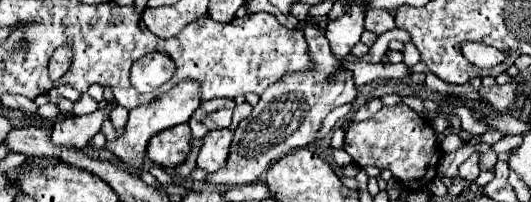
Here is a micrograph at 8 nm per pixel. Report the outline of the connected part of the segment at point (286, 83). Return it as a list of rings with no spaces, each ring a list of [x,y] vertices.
[[[312,18],[308,20],[304,28],[304,36],[312,48],[312,62],[314,66],[304,74],[292,74],[284,76],[284,80],[276,82],[264,96],[260,96],[260,102],[254,106],[252,116],[244,118],[238,128],[236,136],[232,140],[232,156],[228,158],[228,164],[224,170],[208,174],[206,182],[218,184],[218,186],[242,186],[252,184],[260,178],[272,164],[272,160],[278,160],[280,156],[288,154],[294,148],[306,148],[316,140],[316,134],[322,126],[322,120],[342,104],[352,102],[357,96],[357,90],[353,82],[351,70],[340,70],[341,63],[321,63],[320,58],[330,58],[330,44],[326,40],[326,30],[320,28]]]

